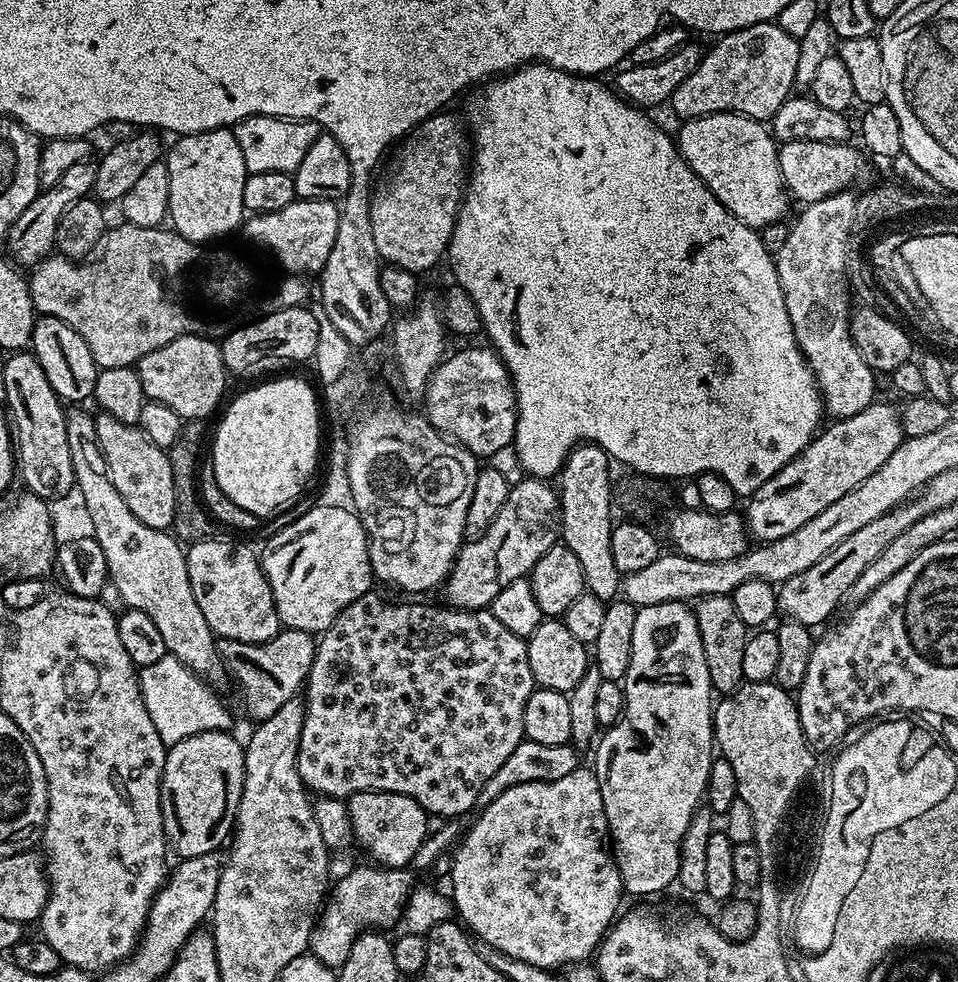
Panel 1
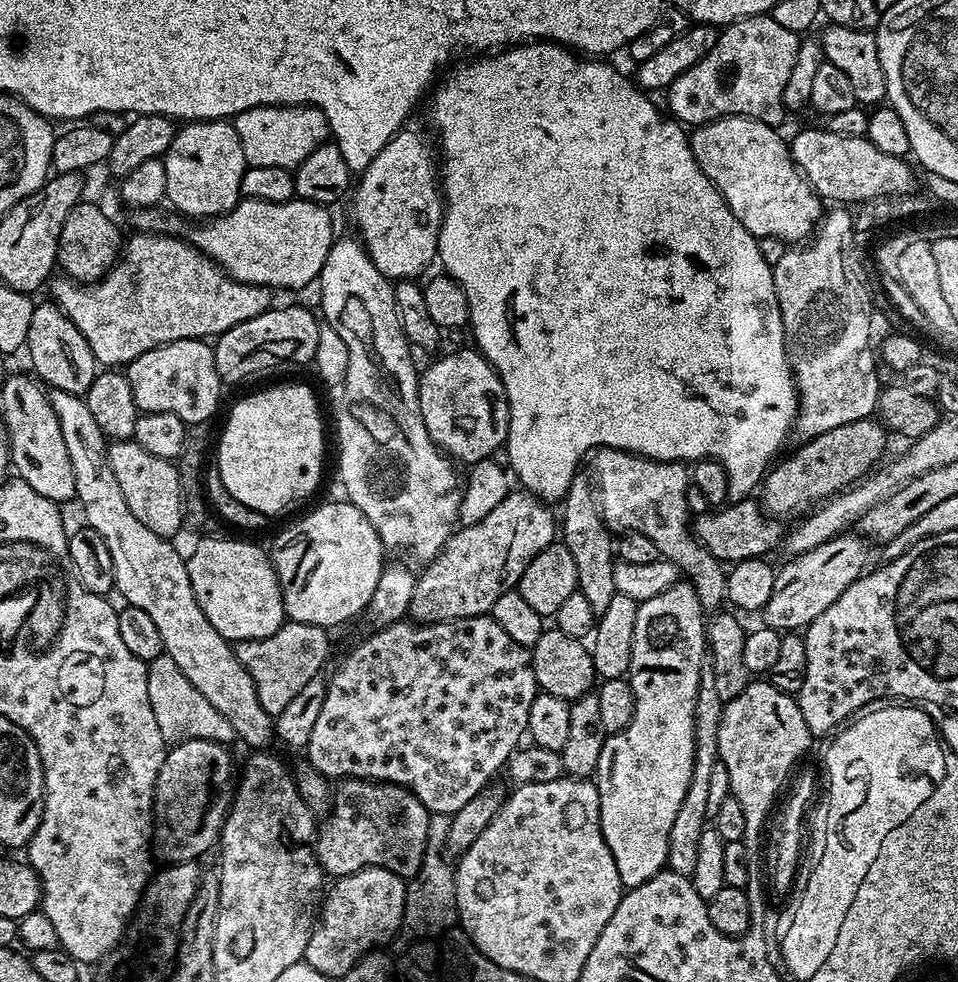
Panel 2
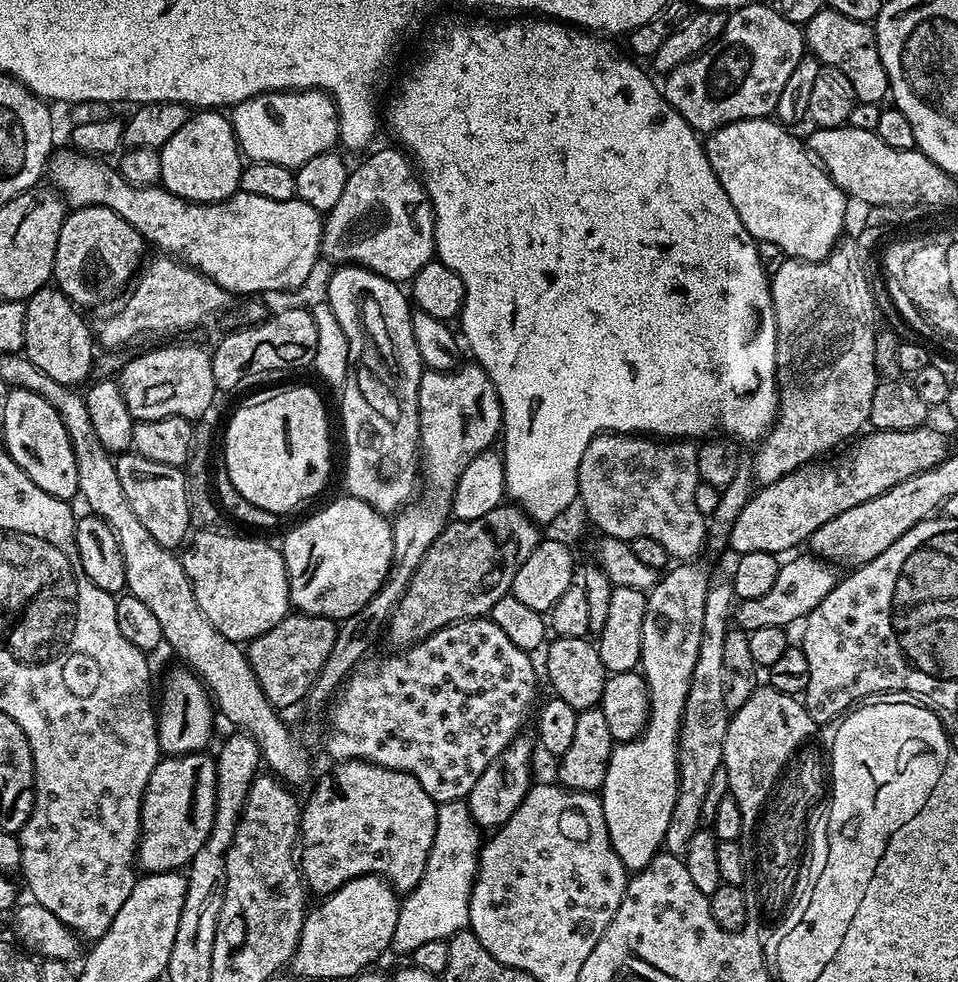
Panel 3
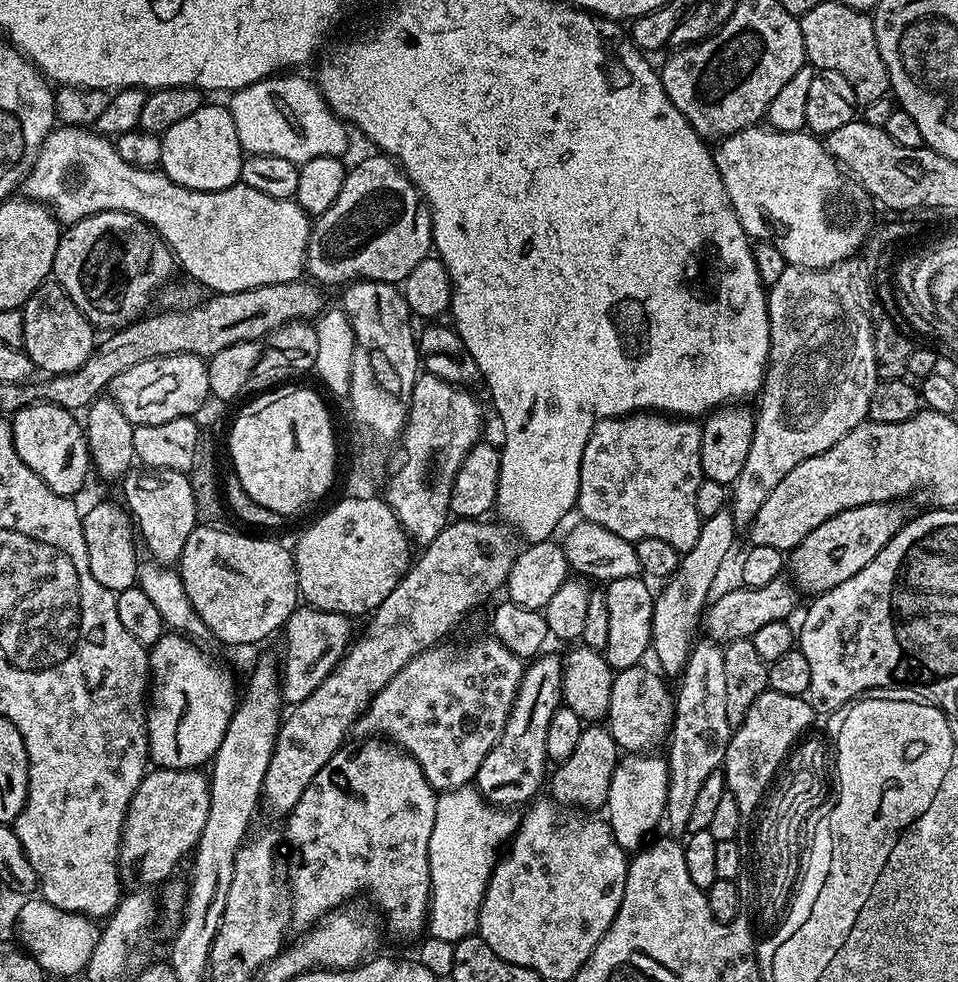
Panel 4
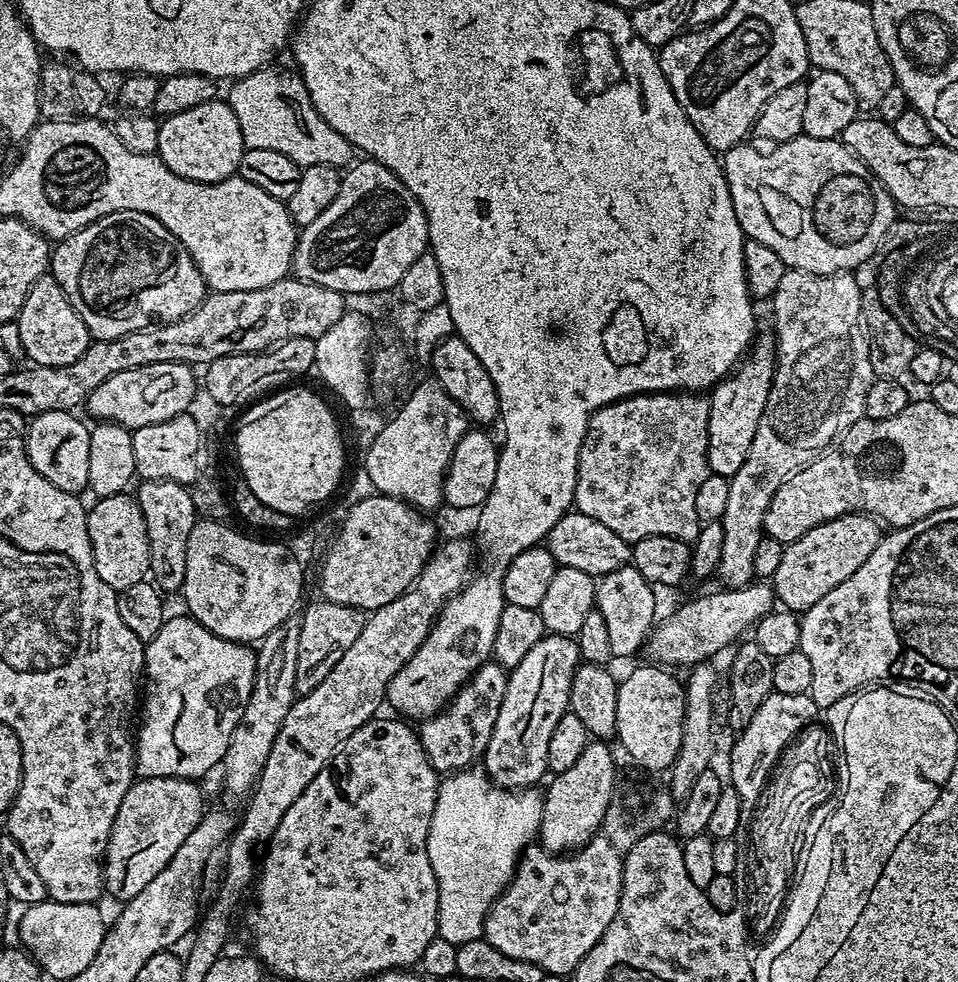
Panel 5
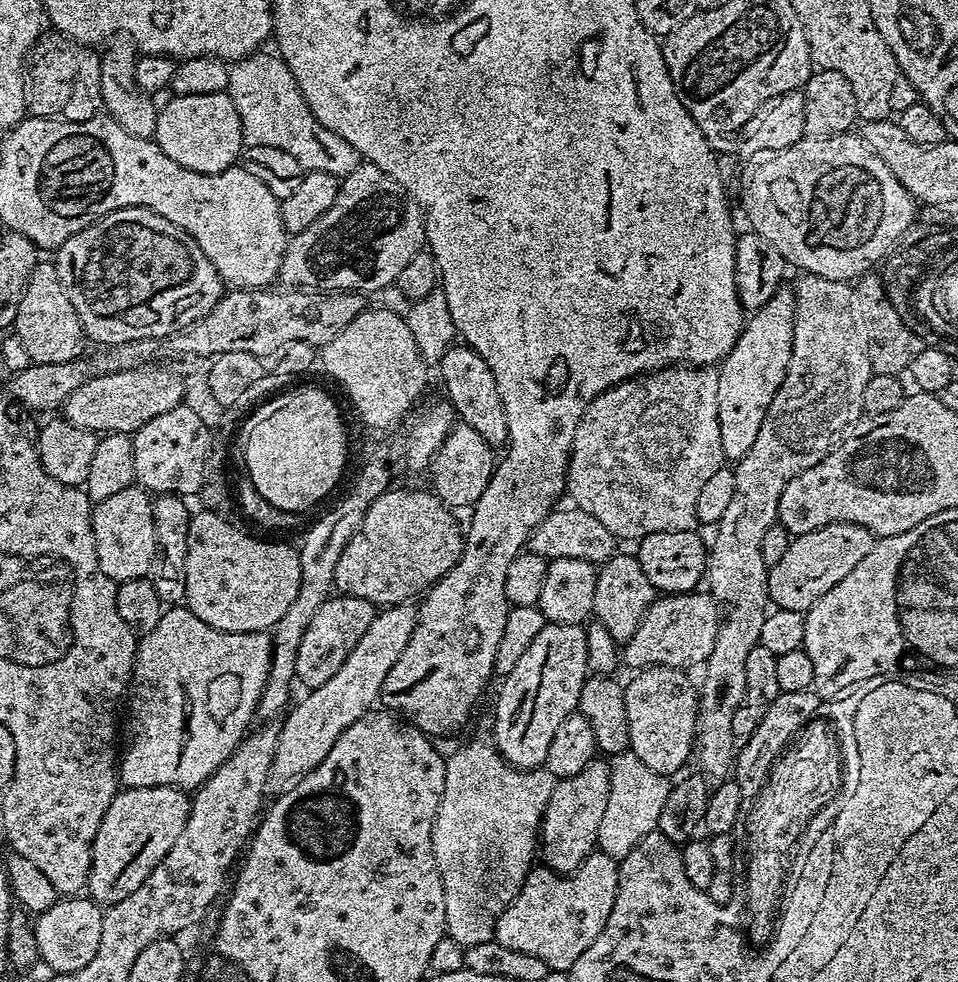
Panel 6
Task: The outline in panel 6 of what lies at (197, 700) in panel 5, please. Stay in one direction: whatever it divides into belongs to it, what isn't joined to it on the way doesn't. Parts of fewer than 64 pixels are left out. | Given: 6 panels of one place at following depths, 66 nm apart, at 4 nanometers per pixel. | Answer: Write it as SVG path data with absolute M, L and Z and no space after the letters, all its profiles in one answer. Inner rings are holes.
M172 606L165 611L164 615L160 617L158 626L154 626L154 630L143 633L139 637L137 646L136 646L136 661L132 667L132 679L130 681L130 691L126 696L126 708L128 704L128 745L123 745L122 751L118 756L118 780L121 785L125 788L141 788L142 786L170 786L171 788L182 788L185 790L195 790L204 783L205 780L208 780L216 773L218 766L222 766L225 762L232 757L232 752L238 745L240 741L244 739L246 733L249 731L250 725L248 723L251 720L254 720L256 716L256 707L258 702L262 698L262 690L266 686L266 678L268 677L268 671L270 670L270 662L272 661L272 638L268 632L223 632L217 628L212 628L206 622L202 622L202 618L198 618L187 608L187 606Z

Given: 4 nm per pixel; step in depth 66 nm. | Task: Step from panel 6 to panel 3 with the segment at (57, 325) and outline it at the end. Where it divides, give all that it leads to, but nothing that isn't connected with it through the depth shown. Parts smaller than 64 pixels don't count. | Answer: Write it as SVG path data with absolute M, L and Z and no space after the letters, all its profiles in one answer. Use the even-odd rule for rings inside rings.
M55 286L38 289L26 301L26 338L23 355L38 366L45 374L50 374L54 382L69 386L80 386L94 372L94 335L89 321L80 317L81 309L73 304L71 298ZM85 379L85 380L84 380ZM84 380L84 381L83 381Z

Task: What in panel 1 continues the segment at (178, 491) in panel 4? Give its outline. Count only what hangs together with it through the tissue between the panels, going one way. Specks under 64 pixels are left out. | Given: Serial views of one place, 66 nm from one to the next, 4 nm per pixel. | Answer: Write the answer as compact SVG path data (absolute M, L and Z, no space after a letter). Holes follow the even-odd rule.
M103 414L97 415L95 422L96 441L104 455L110 482L122 494L131 514L148 527L171 529L176 514L176 483L167 451L154 446L139 426L123 424Z

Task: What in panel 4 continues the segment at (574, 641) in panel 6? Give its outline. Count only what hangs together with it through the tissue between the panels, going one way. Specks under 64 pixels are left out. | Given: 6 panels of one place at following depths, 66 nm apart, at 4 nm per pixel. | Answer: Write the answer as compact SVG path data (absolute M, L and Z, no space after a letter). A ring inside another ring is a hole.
M548 655L535 657L525 667L503 734L479 766L475 787L486 801L496 807L509 809L518 807L516 805L522 802L529 803L538 794L536 792L543 780L545 783L548 766L546 731L550 726L550 718L562 704L560 690L563 668L563 661L558 656Z

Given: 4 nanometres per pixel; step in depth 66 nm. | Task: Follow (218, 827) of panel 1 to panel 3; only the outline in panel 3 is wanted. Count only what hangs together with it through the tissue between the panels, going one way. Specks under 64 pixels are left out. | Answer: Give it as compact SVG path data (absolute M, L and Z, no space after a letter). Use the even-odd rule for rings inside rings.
M207 751L192 752L189 756L168 756L160 759L146 782L140 811L140 845L136 848L139 867L145 873L175 872L192 863L194 854L202 850L216 813L216 761Z

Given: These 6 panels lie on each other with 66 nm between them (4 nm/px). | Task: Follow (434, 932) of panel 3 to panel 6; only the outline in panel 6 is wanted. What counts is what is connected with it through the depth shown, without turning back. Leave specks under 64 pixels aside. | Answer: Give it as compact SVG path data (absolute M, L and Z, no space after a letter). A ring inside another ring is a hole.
M488 738L486 740L472 740L469 744L458 749L452 757L449 755L444 761L444 769L446 770L446 778L444 779L442 798L440 799L438 814L434 822L434 830L432 831L432 849L434 850L434 858L436 859L436 868L440 872L442 886L444 887L446 926L448 927L446 936L453 939L454 942L463 945L464 948L469 948L470 946L478 946L478 942L486 942L495 937L496 923L502 914L502 910L506 910L506 906L518 894L518 890L524 885L524 880L529 872L532 871L534 867L532 855L535 857L538 852L540 823L544 817L546 802L550 802L550 794L554 794L554 786L556 785L557 778L554 774L550 774L550 770L546 767L526 770L513 768L503 759L493 741Z

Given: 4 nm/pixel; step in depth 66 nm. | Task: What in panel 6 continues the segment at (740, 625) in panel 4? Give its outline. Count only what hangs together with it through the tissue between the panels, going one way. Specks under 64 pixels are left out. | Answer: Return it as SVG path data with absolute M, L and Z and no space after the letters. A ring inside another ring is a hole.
M704 590L664 594L653 600L638 622L638 630L623 641L622 660L632 670L645 668L683 668L703 665L714 650L714 638L720 629L721 609Z

